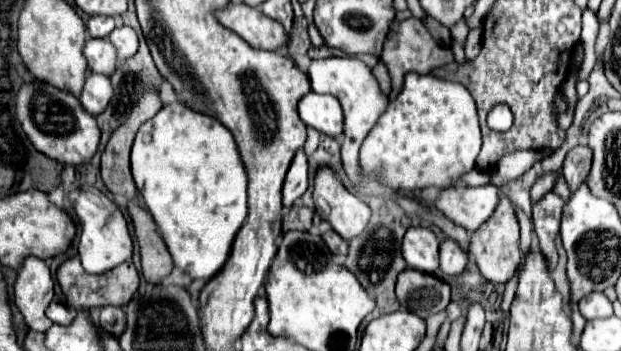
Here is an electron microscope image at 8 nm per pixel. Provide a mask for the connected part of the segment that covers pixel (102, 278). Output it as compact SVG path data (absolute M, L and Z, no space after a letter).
M71 257L57 269L57 281L63 289L67 305L71 305L75 309L93 309L93 307L105 307L105 305L125 307L129 303L129 299L133 297L133 293L137 291L137 287L139 287L139 275L137 275L137 269L135 269L131 259L121 263L115 269L107 271L107 273L89 275L81 267L79 257Z

